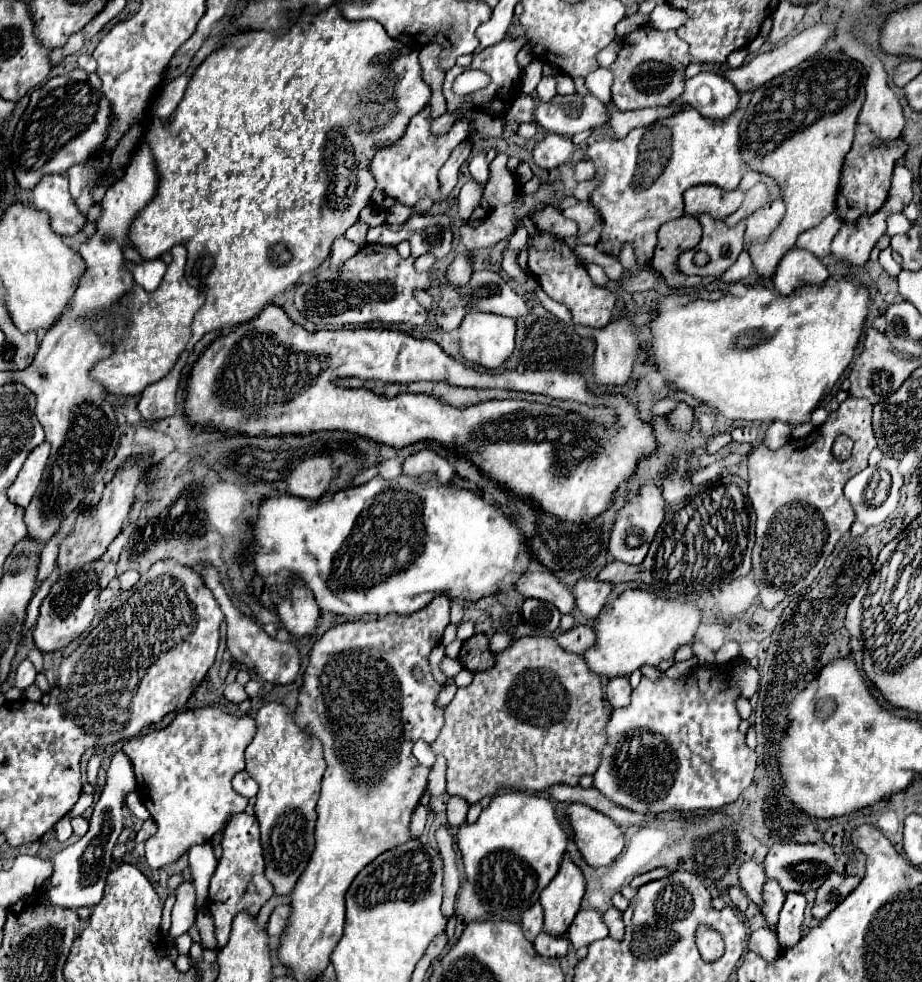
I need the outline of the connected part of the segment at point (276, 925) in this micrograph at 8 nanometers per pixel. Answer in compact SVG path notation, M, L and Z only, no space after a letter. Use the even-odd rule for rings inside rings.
M277 906L273 910L269 922L267 922L267 934L281 938L285 934L285 930L287 930L289 916L291 916L291 906Z

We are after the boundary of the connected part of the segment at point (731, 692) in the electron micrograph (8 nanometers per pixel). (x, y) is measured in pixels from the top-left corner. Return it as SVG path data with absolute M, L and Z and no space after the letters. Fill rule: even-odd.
M735 660L731 662L729 666L721 668L721 666L695 666L695 670L691 670L689 674L681 676L681 678L667 678L665 674L659 678L659 680L651 680L647 676L641 678L641 684L633 690L633 696L631 696L631 704L627 708L615 708L613 714L611 714L611 720L609 720L609 726L607 726L607 744L603 748L603 756L601 756L601 766L597 768L597 784L593 782L593 786L597 786L597 790L601 790L601 794L605 794L611 802L623 806L623 808L629 808L633 812L639 812L639 814L659 814L659 812L665 812L665 810L675 810L675 812L691 812L691 810L699 810L699 808L705 808L705 810L717 810L733 800L739 798L739 794L753 782L753 772L755 772L755 766L757 766L757 754L753 750L749 750L745 746L745 736L739 732L739 712L737 712L737 698L741 698L741 676L745 674L745 668L747 664L741 662L741 660Z

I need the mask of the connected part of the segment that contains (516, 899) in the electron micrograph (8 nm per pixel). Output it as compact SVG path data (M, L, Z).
M501 788L491 798L491 804L481 812L475 824L465 824L459 828L457 846L461 852L467 880L475 886L475 892L481 898L485 910L491 914L501 914L505 920L519 922L521 914L529 910L529 906L539 902L541 890L555 878L567 848L567 828L557 816L555 804L551 800L529 794L525 790Z

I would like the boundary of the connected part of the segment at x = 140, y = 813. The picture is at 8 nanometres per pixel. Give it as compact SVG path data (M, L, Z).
M133 790L133 792L129 792L129 794L125 796L125 806L127 806L127 808L131 810L131 814L137 816L139 820L149 820L149 818L151 818L151 814L149 814L147 808L143 806L141 796L137 794L137 790Z

